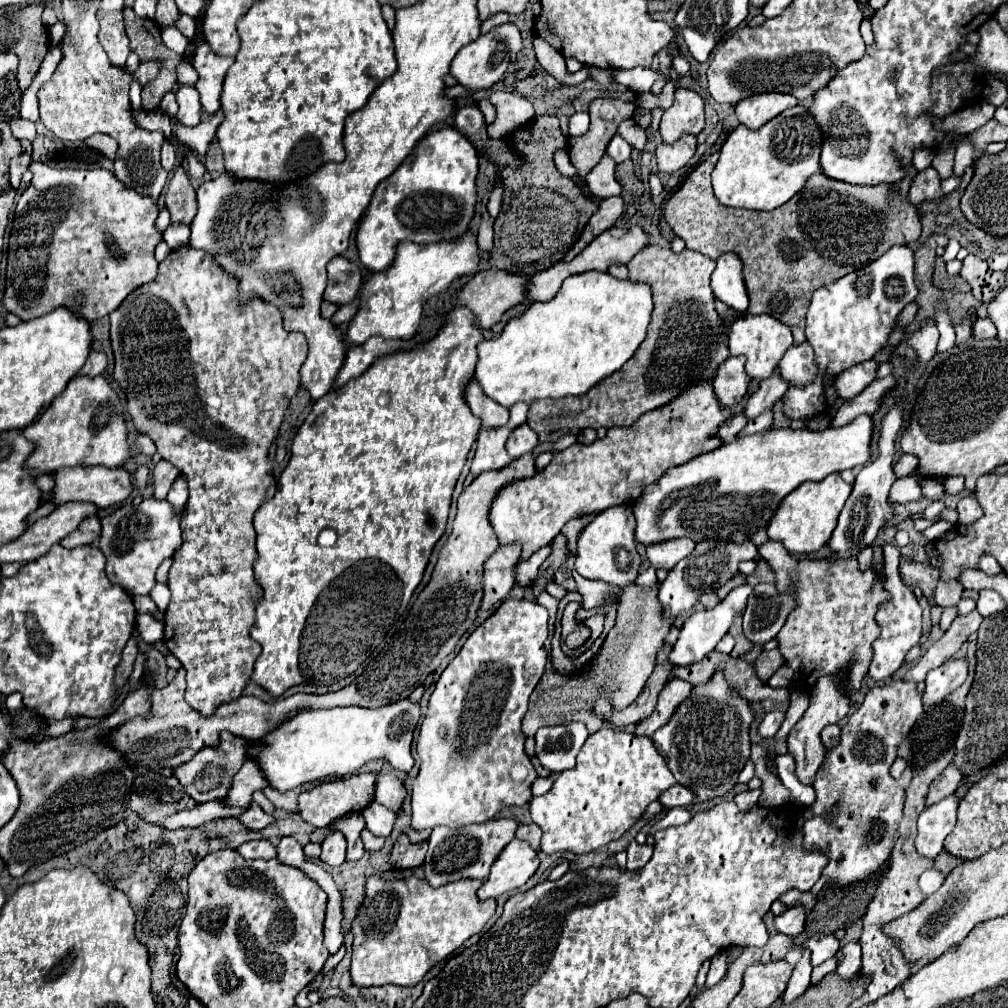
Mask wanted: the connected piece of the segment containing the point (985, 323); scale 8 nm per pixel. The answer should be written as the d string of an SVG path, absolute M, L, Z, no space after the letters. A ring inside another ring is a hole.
M978 318L972 326L972 336L976 340L986 340L986 338L996 338L996 328L990 322L990 318Z

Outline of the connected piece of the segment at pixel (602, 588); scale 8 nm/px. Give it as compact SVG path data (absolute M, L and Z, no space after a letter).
M574 570L574 580L576 580L576 590L582 596L582 608L596 608L596 606L604 606L606 602L618 602L622 596L622 588L602 582L602 580L588 580L584 576L580 576Z

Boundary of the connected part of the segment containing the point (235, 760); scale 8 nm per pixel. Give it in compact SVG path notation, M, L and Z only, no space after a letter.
M222 732L220 734L220 746L218 748L204 748L200 750L190 762L184 762L174 770L174 776L180 780L180 784L186 788L186 792L196 802L208 802L208 800L222 800L228 790L232 788L232 778L244 764L244 738L236 738L234 734Z

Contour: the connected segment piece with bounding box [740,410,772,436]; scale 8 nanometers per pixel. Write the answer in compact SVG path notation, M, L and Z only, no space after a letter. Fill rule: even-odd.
M766 410L762 412L756 420L750 420L744 430L740 432L740 436L746 436L746 434L756 434L756 432L766 432L768 428L772 426L772 410Z

